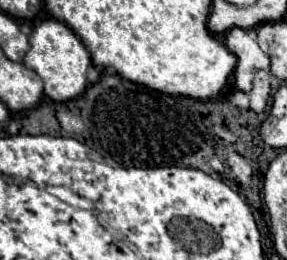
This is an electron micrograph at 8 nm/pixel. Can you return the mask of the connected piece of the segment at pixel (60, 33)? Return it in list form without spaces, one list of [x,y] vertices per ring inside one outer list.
[[[48,18],[42,20],[30,34],[30,50],[24,56],[24,64],[34,70],[42,82],[44,82],[44,94],[48,98],[52,98],[54,102],[68,102],[78,98],[86,86],[88,86],[88,78],[86,72],[92,64],[88,50],[84,48],[84,44],[76,38],[76,34],[62,22]]]

